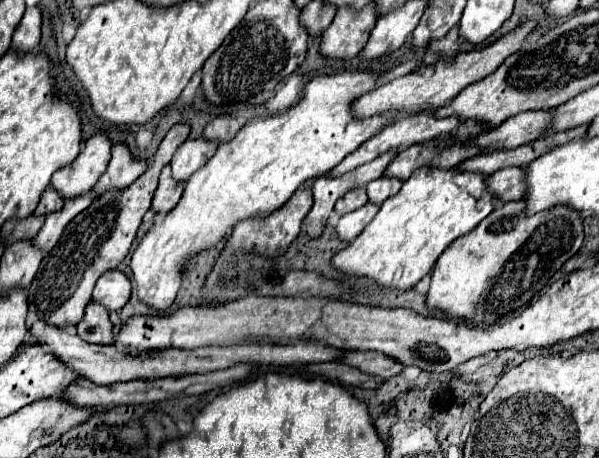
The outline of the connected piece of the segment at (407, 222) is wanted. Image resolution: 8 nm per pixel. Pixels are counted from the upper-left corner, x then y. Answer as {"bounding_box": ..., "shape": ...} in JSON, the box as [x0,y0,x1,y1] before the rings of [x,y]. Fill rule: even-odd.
{"bounding_box":[332,169,492,289],"shape":[[[418,169],[408,181],[404,181],[402,189],[386,199],[380,205],[378,215],[372,219],[370,225],[344,249],[340,249],[332,257],[332,267],[340,271],[342,275],[354,275],[354,277],[366,277],[372,283],[392,287],[392,289],[410,289],[414,287],[422,277],[426,277],[436,259],[442,255],[442,251],[458,237],[470,233],[488,213],[492,211],[492,199],[490,191],[484,185],[484,175],[478,173],[454,173],[452,169]]]}

